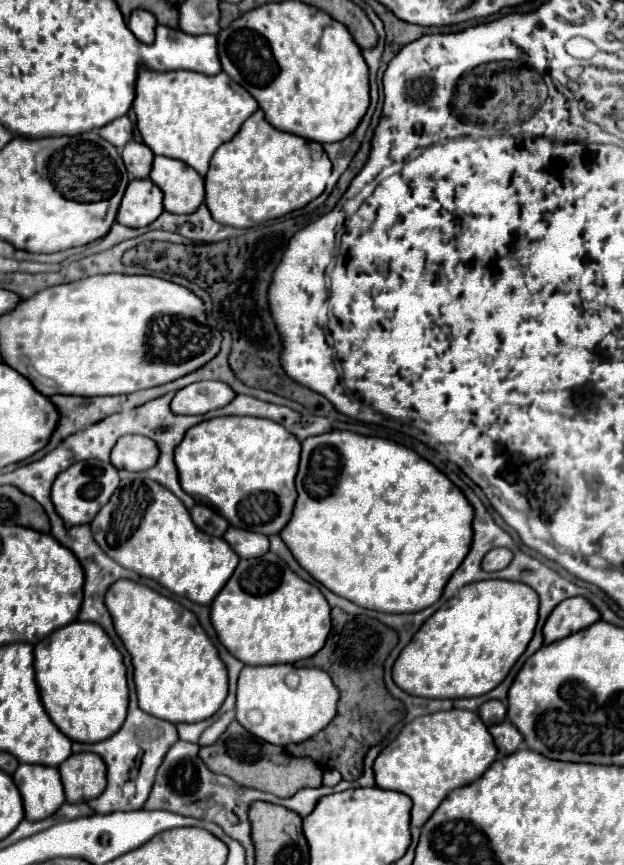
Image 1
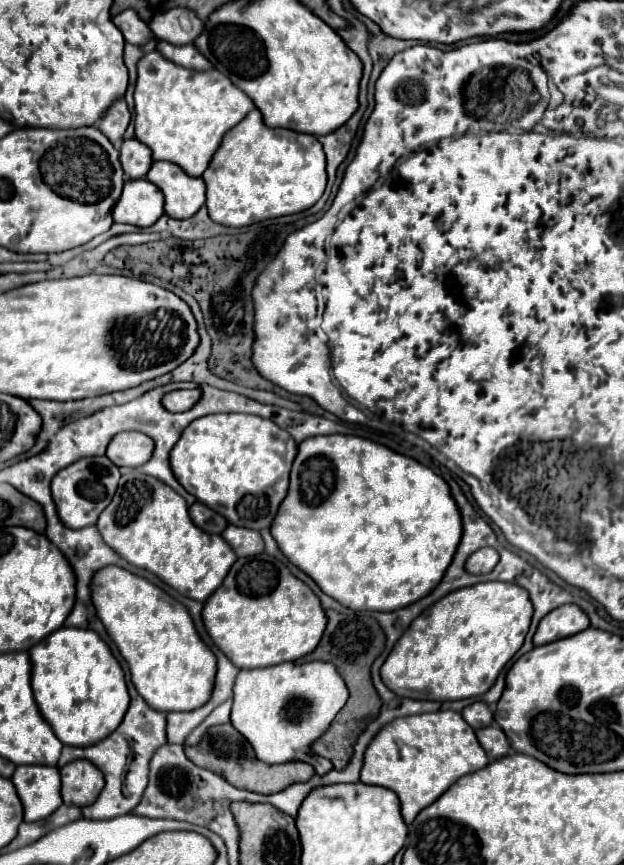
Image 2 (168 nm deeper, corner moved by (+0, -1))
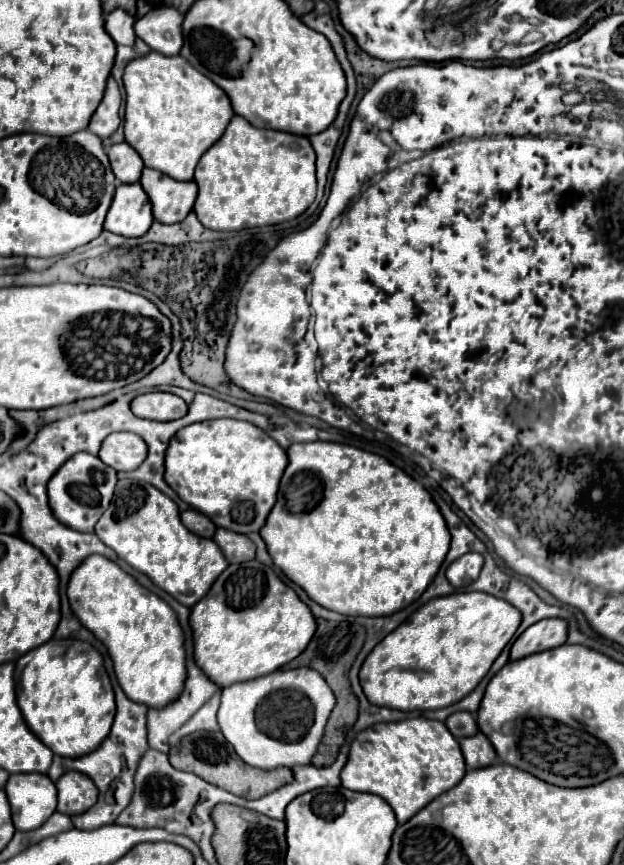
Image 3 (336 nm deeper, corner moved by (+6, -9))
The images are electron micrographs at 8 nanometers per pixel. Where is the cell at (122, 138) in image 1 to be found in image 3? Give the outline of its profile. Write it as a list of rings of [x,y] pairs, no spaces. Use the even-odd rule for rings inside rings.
[[[109,77],[105,97],[103,97],[101,105],[97,107],[97,111],[93,113],[93,117],[91,117],[89,131],[99,135],[101,139],[111,137],[117,131],[117,127],[121,125],[119,107],[121,107],[121,93],[119,93],[119,87],[117,87],[115,79]]]

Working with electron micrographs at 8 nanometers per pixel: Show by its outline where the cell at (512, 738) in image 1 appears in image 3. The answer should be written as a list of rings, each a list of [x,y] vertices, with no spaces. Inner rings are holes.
[[[481,731],[473,737],[461,739],[461,751],[463,751],[467,767],[471,767],[471,769],[489,767],[497,759],[497,753],[495,753],[493,745],[489,743],[489,739]]]

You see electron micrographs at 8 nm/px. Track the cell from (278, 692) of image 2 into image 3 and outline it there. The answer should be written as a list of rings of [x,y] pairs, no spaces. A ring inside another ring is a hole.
[[[299,667],[225,687],[217,719],[221,733],[245,763],[267,771],[277,767],[291,769],[295,765],[311,765],[333,707],[335,695],[327,681],[317,671]]]

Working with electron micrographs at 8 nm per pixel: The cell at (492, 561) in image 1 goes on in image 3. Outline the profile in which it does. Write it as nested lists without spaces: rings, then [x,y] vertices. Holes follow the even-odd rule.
[[[465,553],[463,557],[459,557],[449,569],[447,569],[447,579],[453,587],[467,587],[471,585],[481,569],[483,569],[483,555],[481,553]]]

